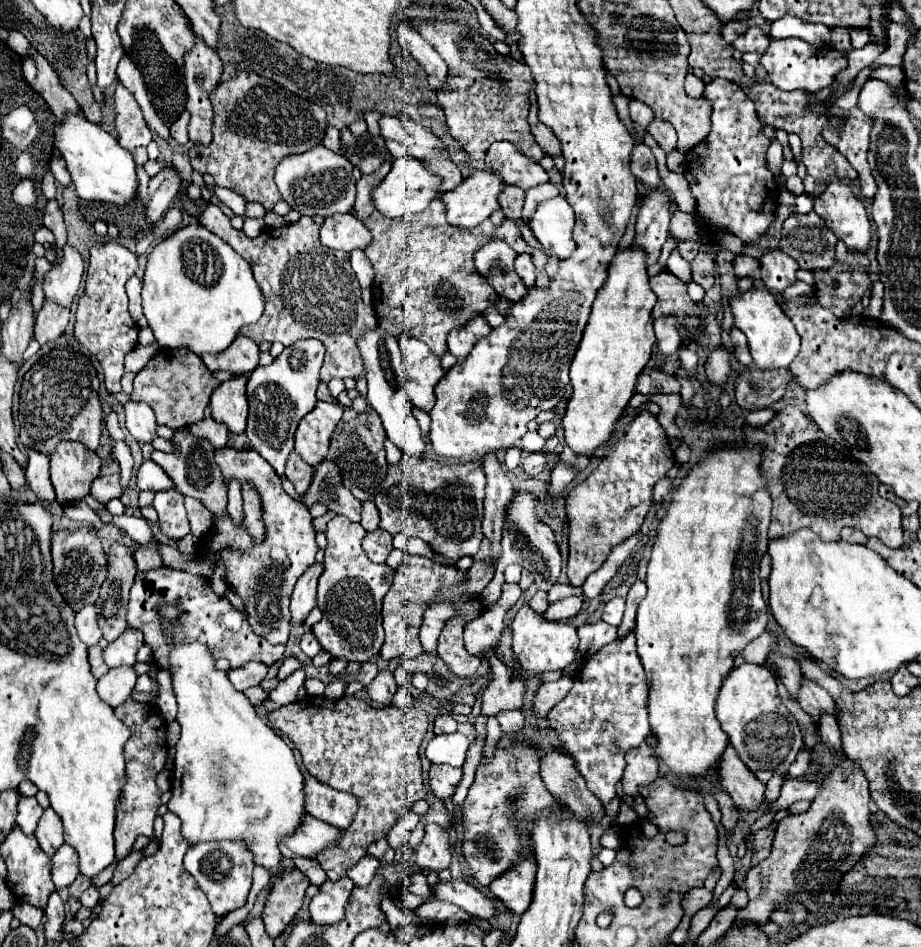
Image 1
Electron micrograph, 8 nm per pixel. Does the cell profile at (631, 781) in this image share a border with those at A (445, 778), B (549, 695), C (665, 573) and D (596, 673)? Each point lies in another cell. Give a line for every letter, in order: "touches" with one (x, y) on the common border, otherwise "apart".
A: apart
B: apart
C: touches (654, 748)
D: touches (628, 751)

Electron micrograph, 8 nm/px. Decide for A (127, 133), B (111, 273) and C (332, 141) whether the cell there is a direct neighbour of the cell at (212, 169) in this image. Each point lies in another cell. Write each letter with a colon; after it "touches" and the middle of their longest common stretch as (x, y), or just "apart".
A: apart
B: apart
C: touches (324, 133)

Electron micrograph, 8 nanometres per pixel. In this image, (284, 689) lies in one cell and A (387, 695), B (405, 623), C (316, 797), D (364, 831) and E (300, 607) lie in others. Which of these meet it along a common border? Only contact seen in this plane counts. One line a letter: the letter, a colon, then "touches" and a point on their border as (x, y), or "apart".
A: apart
B: apart
C: apart
D: touches (288, 704)
E: apart

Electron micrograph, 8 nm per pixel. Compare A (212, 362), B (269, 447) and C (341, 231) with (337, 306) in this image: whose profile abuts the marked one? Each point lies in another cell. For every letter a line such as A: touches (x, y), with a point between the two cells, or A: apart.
A: touches (249, 337)
B: touches (323, 346)
C: touches (329, 246)

